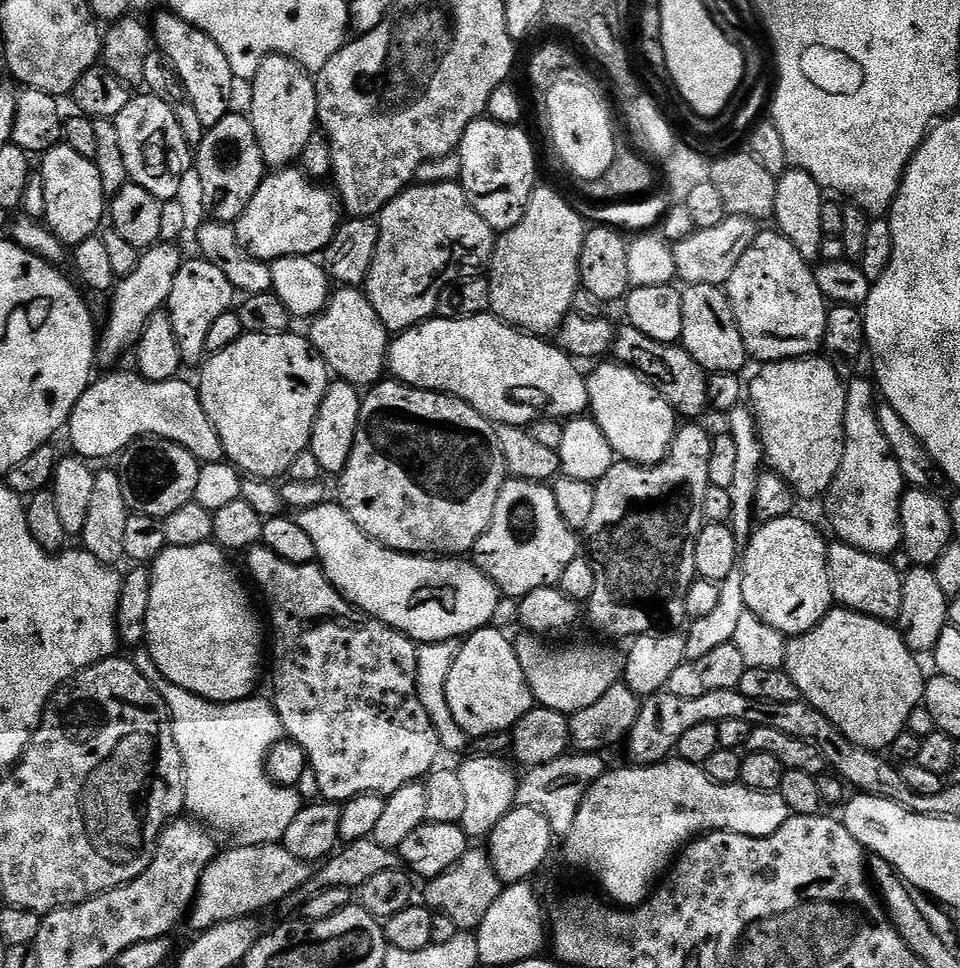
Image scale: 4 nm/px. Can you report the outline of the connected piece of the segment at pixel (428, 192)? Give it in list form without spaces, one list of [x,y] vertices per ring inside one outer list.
[[[444,181],[441,184],[420,184],[413,183],[411,186],[398,193],[391,200],[378,217],[380,226],[380,237],[378,238],[378,250],[374,250],[374,262],[370,266],[370,274],[366,281],[366,295],[370,306],[374,306],[374,314],[378,314],[378,318],[384,323],[389,333],[399,334],[408,328],[414,328],[417,324],[422,324],[426,320],[433,319],[436,316],[436,307],[438,306],[438,298],[442,294],[442,290],[446,290],[446,286],[450,286],[455,280],[461,276],[475,276],[481,270],[487,269],[492,263],[492,254],[496,250],[497,233],[482,218],[482,214],[478,214],[478,210],[474,210],[474,206],[468,200],[468,195],[464,193],[464,187],[458,182]]]

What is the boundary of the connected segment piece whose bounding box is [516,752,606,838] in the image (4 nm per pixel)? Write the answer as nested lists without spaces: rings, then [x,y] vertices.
[[[576,752],[560,756],[554,762],[544,763],[538,768],[527,769],[516,790],[516,804],[543,813],[551,824],[553,835],[560,838],[567,836],[574,826],[574,819],[577,818],[588,788],[606,771],[602,759],[599,753]]]

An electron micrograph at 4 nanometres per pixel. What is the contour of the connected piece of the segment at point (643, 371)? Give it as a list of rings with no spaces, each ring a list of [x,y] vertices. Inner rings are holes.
[[[624,322],[617,327],[616,341],[612,344],[611,355],[615,363],[623,364],[625,368],[632,369],[655,385],[660,395],[675,410],[677,417],[700,418],[703,412],[709,411],[709,373],[705,372],[702,366],[698,366],[698,362],[694,362],[694,358],[690,358],[690,354],[679,343],[654,342],[654,338],[646,338],[642,330]]]

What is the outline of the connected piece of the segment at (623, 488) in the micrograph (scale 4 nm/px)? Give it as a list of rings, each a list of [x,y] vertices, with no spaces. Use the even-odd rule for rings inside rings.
[[[688,422],[688,424],[677,431],[676,437],[672,439],[672,445],[667,456],[657,464],[632,464],[629,460],[613,462],[610,470],[602,474],[600,480],[595,481],[596,493],[594,494],[594,510],[590,522],[582,530],[583,539],[586,541],[586,552],[594,565],[594,594],[586,601],[586,620],[593,624],[604,636],[628,636],[635,638],[645,636],[653,630],[668,630],[673,626],[683,625],[688,620],[686,614],[686,590],[698,579],[696,567],[694,566],[694,542],[698,538],[701,528],[706,521],[702,514],[702,498],[710,484],[710,446],[712,445],[713,433],[707,432],[700,422]]]

